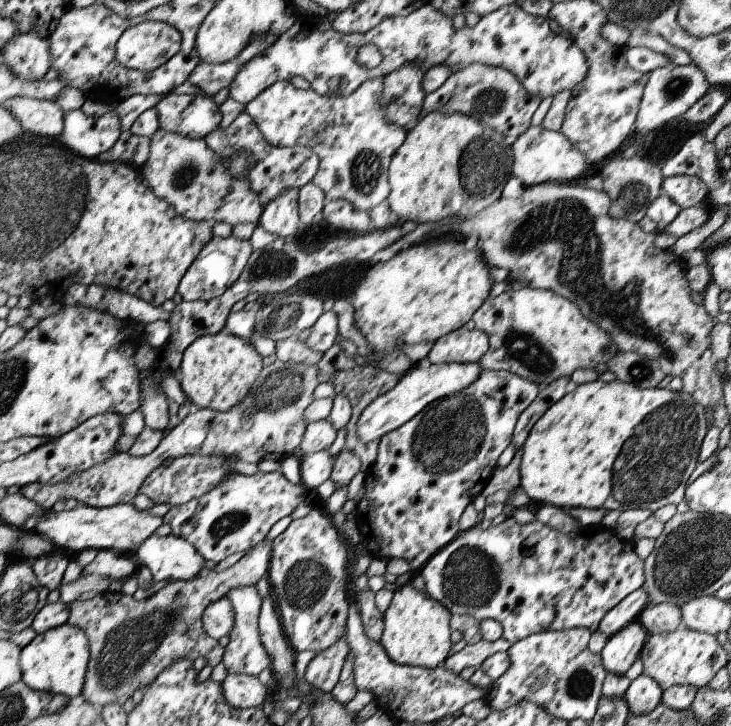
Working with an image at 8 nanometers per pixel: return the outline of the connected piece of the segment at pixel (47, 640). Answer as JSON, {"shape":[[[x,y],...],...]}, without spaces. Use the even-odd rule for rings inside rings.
{"shape":[[[62,624],[37,634],[36,638],[22,649],[19,658],[21,681],[38,691],[62,694],[73,699],[81,696],[89,660],[89,640],[84,630],[72,624]]]}

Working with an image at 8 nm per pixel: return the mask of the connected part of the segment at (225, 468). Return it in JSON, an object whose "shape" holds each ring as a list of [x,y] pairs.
{"shape":[[[186,455],[172,460],[168,466],[158,466],[144,484],[140,486],[138,493],[144,493],[154,504],[169,504],[172,507],[180,506],[204,496],[210,492],[213,486],[218,486],[224,476],[232,471],[232,462],[236,459],[229,459],[226,456],[192,456]]]}

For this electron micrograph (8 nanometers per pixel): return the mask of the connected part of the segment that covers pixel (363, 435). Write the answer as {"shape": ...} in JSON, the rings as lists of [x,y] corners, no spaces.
{"shape":[[[444,363],[431,364],[428,365],[428,368],[424,368],[422,365],[412,368],[400,376],[394,388],[378,396],[364,409],[356,424],[358,438],[366,444],[372,441],[380,442],[385,434],[412,420],[420,410],[431,402],[456,394],[462,388],[470,386],[482,372],[482,367],[478,366],[478,363]]]}

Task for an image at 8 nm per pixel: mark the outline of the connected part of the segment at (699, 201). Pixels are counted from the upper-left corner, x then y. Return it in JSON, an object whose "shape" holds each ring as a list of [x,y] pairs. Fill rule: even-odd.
{"shape":[[[671,176],[663,180],[661,188],[681,209],[703,206],[708,201],[708,188],[699,176]]]}

